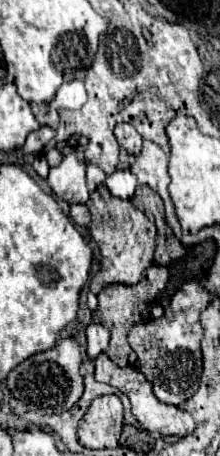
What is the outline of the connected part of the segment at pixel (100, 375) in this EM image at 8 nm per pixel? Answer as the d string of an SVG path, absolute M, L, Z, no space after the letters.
M101 353L99 357L95 357L95 379L103 381L103 383L109 383L109 385L117 387L121 393L125 393L129 397L129 401L131 401L131 413L133 413L133 417L147 431L151 431L151 433L155 431L155 433L161 433L161 435L179 435L179 437L183 437L183 435L189 435L195 429L193 417L189 413L185 413L183 409L179 409L179 407L161 403L153 395L151 383L135 367L117 367L105 353Z

